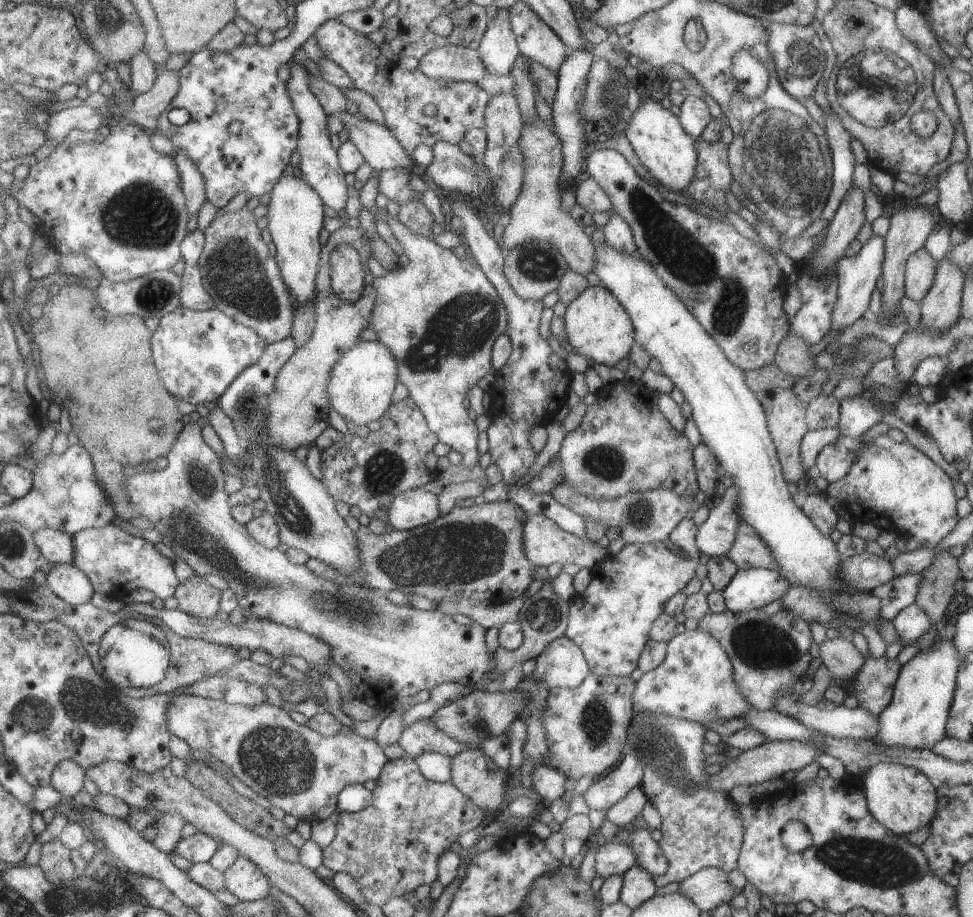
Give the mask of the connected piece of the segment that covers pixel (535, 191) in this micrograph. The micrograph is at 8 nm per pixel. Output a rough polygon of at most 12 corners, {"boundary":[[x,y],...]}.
{"boundary":[[525,120],[524,186],[499,241],[555,243],[570,268],[594,272],[595,249],[561,206],[564,144]]}

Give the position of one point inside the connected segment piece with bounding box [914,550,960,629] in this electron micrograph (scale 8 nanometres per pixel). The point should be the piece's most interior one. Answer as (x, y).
(935, 589)

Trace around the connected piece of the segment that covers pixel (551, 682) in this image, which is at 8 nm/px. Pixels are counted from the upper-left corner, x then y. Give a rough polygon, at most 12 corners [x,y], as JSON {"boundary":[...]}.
{"boundary":[[551,641],[533,676],[553,687],[577,688],[590,674],[579,645]]}

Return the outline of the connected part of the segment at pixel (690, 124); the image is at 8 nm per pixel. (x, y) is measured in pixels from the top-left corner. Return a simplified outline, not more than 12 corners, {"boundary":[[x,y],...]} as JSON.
{"boundary":[[685,93],[676,116],[699,138],[711,116],[701,97]]}

